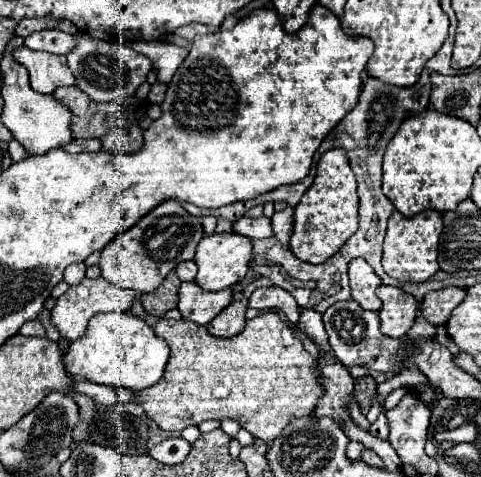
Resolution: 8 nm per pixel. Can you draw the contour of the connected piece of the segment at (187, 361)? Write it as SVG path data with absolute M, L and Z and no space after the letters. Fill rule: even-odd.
M264 311L254 319L248 319L242 333L232 339L220 339L208 333L206 327L192 321L158 319L154 325L158 337L170 347L170 361L162 381L154 387L138 391L136 401L144 407L146 415L152 417L164 431L182 431L190 425L200 425L208 419L236 419L246 431L262 441L274 441L292 423L292 419L308 417L314 413L318 399L324 395L320 385L320 369L316 359L304 349L296 331L276 311Z

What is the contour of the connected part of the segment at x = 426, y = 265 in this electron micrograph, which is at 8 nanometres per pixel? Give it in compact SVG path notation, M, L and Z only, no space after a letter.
M426 209L414 217L404 217L400 211L394 211L388 219L388 231L384 239L384 271L398 279L410 283L422 283L438 271L438 239L442 233L442 213L436 209Z

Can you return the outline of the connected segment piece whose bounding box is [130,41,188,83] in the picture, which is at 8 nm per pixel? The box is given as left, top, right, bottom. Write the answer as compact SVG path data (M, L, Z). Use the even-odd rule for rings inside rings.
M134 41L130 47L142 55L148 55L154 61L154 67L158 69L158 79L162 83L168 83L172 79L172 75L188 55L188 47L178 47L164 41Z

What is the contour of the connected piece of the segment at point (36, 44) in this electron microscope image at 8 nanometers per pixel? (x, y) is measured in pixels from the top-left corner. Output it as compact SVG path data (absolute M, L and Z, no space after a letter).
M60 29L36 31L24 39L26 47L36 51L56 53L56 55L66 55L68 49L72 49L72 45L74 45L74 37Z

